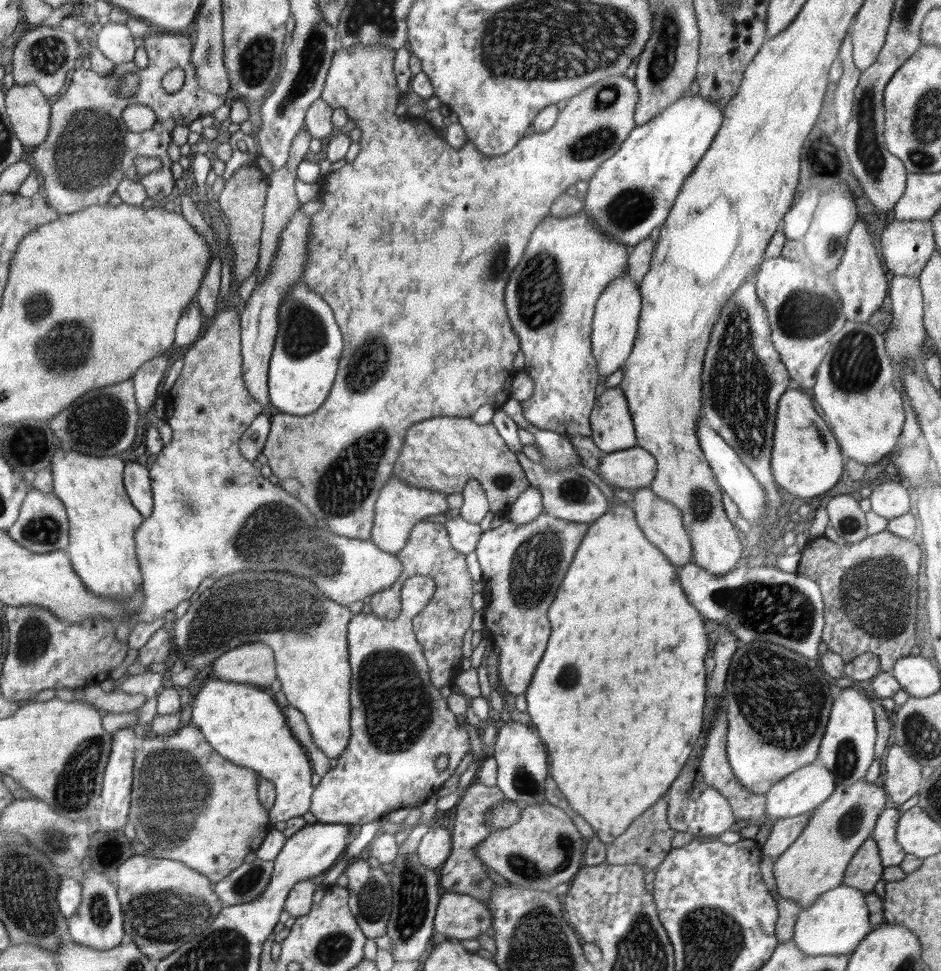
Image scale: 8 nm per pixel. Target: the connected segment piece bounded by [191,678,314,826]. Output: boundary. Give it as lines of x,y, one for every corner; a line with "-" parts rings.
212,678
206,679
193,693
191,706
192,725
200,729
220,756
237,766
254,770
258,776
272,782
276,797
269,811
270,826
310,811
314,793
311,777
314,772
275,697
258,690
257,686

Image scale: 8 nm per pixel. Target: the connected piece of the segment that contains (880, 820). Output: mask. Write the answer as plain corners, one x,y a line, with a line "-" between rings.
893,805
884,808
877,818
871,838
878,846
882,866
899,866
906,856
896,839
897,822
902,812

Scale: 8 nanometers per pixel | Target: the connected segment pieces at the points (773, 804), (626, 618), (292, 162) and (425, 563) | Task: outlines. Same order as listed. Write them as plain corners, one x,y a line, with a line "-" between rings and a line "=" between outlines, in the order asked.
816,760
792,774
788,774
788,777
776,782
776,785
768,789
768,793
765,795
766,813
779,819
811,813
834,793
836,786
831,772
824,768
822,761
=
617,503
612,510
607,510
600,518
589,523
588,530
580,548
574,554
574,562
570,564
566,578
558,590
556,600
547,612
552,624
552,636
548,640
548,648
544,658
536,665
532,680
525,692
527,712
537,729
539,737
548,748
550,754
550,772
566,794
570,808
582,816
594,830
602,843
610,845
622,835
628,825
642,815
665,795
672,782
676,781
687,760
694,753
696,738
702,734
704,706
706,706
706,684
704,684
704,656
708,652
708,636
704,630
703,616
700,616
690,602
686,600
684,589
679,583
679,569
674,567
665,554
662,554
645,536
637,520
634,509
629,505
=
304,125
299,133
293,138
292,146
289,152
289,157
285,167
281,172
273,172
269,175
267,182
267,193
263,208
263,229
261,234
259,261
258,261
258,275
256,277
256,286
260,286
265,276
268,276
270,265
276,251
279,247
279,240
281,232
288,224
290,217
299,210
298,197
296,196
295,180
297,179
297,166
304,162
304,155
309,151
308,147
311,140
310,133
307,131
307,126
=
418,521
413,527
406,544
402,547
399,553
396,553
396,558
402,563
402,572
396,582
392,586
387,587
372,596
370,606
372,613
378,618
398,618
402,609
402,590
405,581
414,575
422,575
433,578
435,582
435,593
431,601
420,611
420,614
415,616
413,620
413,631
417,641
423,650
423,655
426,657
427,665
429,666
429,675
431,683
439,690
443,686
452,686
455,677
461,672
462,660
462,640
466,630
470,628
474,609
472,608
472,584
471,574
468,572
466,565
466,554
458,552
452,545
446,530
442,523

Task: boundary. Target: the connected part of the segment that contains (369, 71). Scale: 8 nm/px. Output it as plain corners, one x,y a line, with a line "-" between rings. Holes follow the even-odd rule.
358,44
348,48
338,46
334,51
321,99
327,102
333,110
343,108
349,120
352,120
358,130
361,130
360,151
353,162
346,163
340,169
331,171
328,177
321,178
319,181
321,209
311,216
309,236
307,236
309,238
307,261
302,281
330,306
335,322
344,334
344,354
342,354
338,365
335,381
330,389
330,396
327,396
328,400
325,400
324,404
321,404
320,408
312,414
299,416
279,412
272,416
271,430
268,433
264,450
262,450
262,454
268,458
268,466
278,477
278,485
294,498
298,498
302,504
306,504
308,510
316,518
326,520
328,522
326,526
334,534
362,540
370,540
371,538
378,492
392,476
394,461
400,454
405,433
414,424
433,417
471,419
480,406
493,405
496,402
496,406
500,408
509,400
511,384
516,373
513,361
520,350
520,344
518,336
508,322
506,308
504,308
504,286
508,282
508,276
514,270
514,266
520,262
520,258
528,246
528,238
536,225
550,215
550,207
556,198
565,192
568,186
576,184
579,180
589,181
598,167
613,154
616,154
624,139
628,138
631,130
637,125
634,120
634,111
639,99
634,81
626,78
625,74
604,78
594,86
582,90
574,98
570,98
566,107
559,111
557,121
550,130
535,133
534,136
522,137
516,146
506,154
486,157
482,156
474,143
468,140
458,150
442,140
441,136
436,138
436,142
422,142
418,136
420,130
416,128
416,124
410,122
403,115
397,116
394,113
398,97
401,96
396,84
396,77
392,72
394,57
395,52
392,49
380,45
-
458,244
464,246
462,256
458,256
-
374,336
376,336
376,340
384,340
386,344
383,345
383,342
356,344
356,342
366,342
368,338
372,340

